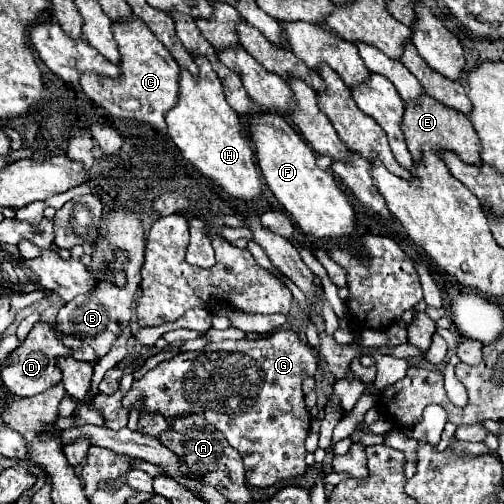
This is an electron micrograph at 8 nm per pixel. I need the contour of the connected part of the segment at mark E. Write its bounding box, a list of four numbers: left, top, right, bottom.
[403,96,483,166]

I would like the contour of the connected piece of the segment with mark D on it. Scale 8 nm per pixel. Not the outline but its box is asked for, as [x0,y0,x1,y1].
[1,322,71,396]

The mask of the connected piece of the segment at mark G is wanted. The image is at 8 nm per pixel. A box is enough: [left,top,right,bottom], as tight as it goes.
[123,330,317,486]

